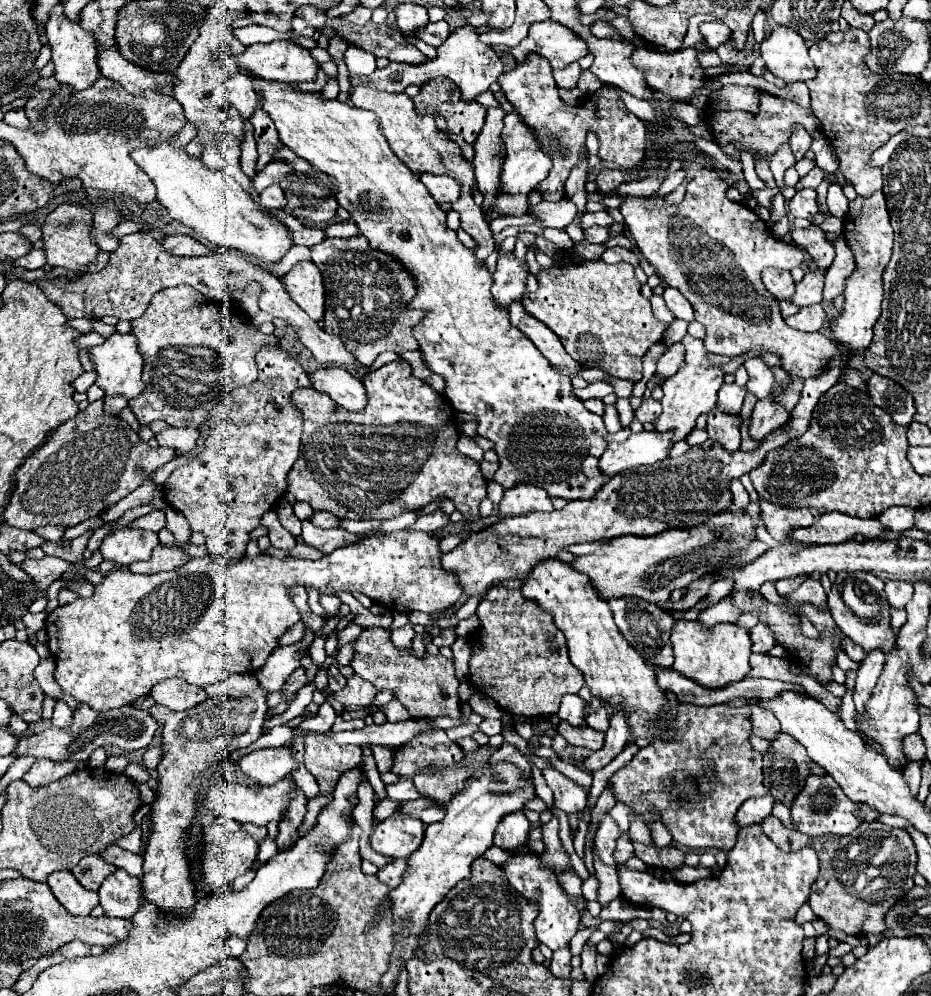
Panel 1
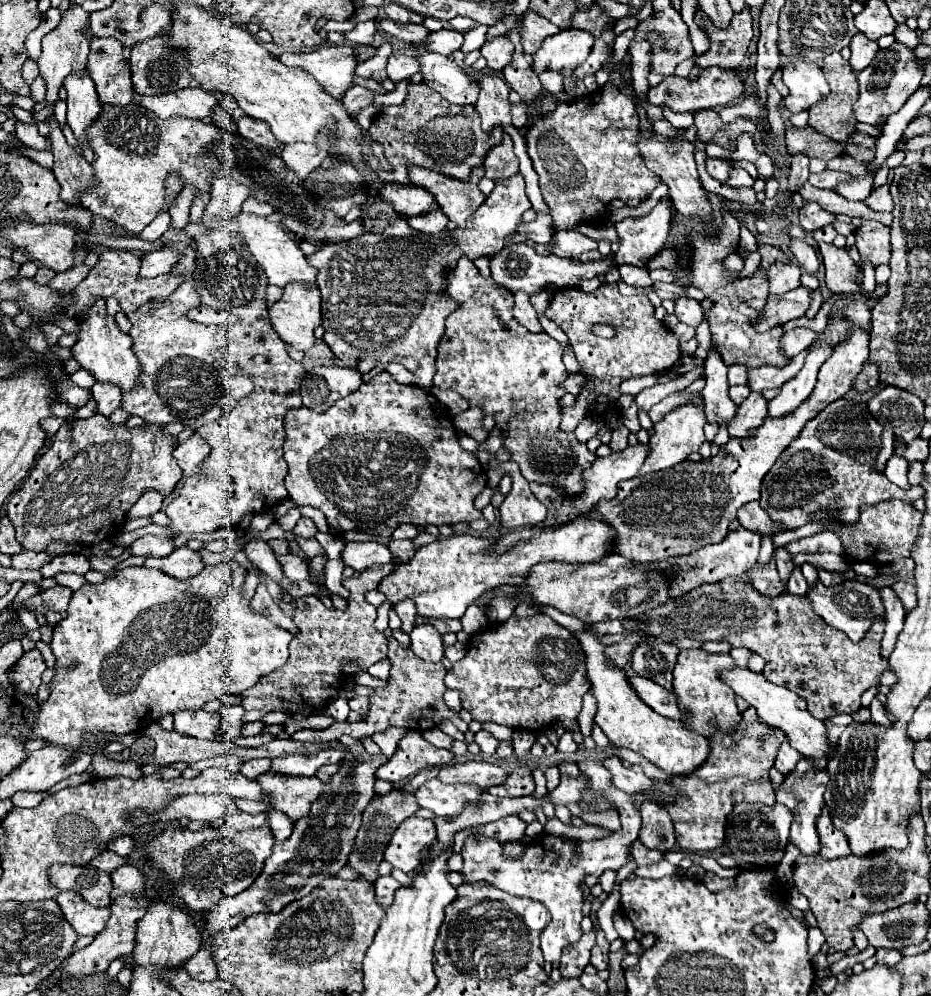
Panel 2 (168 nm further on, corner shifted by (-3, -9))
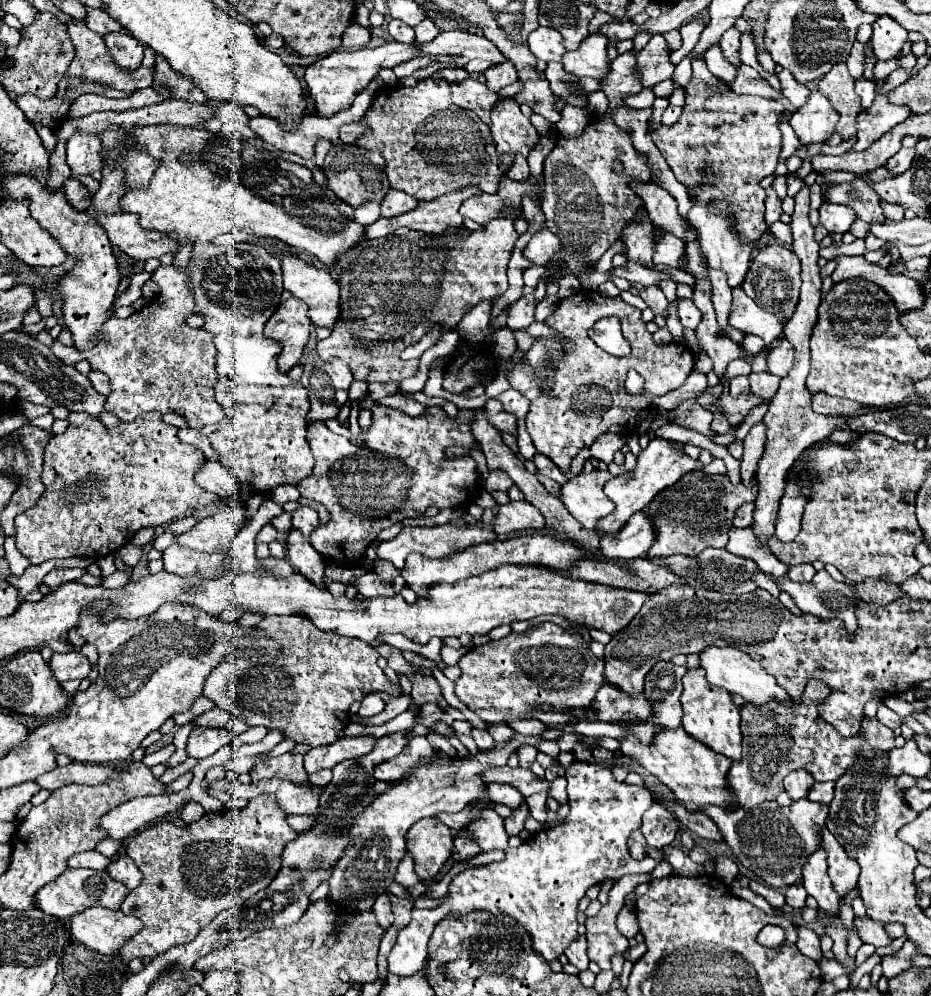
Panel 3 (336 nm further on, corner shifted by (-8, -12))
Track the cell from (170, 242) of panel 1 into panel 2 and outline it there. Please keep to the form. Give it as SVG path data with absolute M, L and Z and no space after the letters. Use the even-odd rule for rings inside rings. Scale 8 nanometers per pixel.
M163 247L151 253L145 253L141 263L141 277L157 277L163 273L171 273L171 269L177 265L181 253L171 247Z

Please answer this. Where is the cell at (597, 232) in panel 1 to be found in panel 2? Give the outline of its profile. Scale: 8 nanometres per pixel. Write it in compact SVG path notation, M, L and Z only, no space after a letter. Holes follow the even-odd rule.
M555 231L553 241L555 241L553 253L557 257L579 257L581 253L597 249L595 239L577 231Z

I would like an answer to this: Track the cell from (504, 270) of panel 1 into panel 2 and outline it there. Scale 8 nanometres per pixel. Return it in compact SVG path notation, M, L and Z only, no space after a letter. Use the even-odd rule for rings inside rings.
M515 243L509 247L503 247L493 259L491 259L491 273L493 273L493 281L503 285L507 291L517 293L517 291L525 291L529 295L537 293L543 289L543 285L553 283L557 287L573 287L579 283L579 279L591 279L599 273L607 273L611 267L615 265L613 259L601 259L601 261L589 261L583 265L575 265L571 259L561 259L557 255L547 255L541 257L535 253L535 249L527 247L525 243Z

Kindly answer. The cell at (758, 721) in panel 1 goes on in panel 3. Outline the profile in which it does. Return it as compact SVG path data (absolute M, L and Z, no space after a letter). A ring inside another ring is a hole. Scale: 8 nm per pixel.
M802 770L790 772L784 778L784 788L786 788L792 802L796 802L800 798L806 798L808 790L810 790L810 784L814 784L814 778L808 772L802 772Z

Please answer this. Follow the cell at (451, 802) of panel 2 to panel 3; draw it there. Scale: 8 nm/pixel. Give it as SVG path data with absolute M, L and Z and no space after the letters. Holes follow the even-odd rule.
M580 760L572 762L566 770L566 780L570 806L566 822L558 828L540 830L518 848L510 848L507 844L504 819L488 808L492 802L486 800L486 794L478 800L478 804L474 804L482 816L470 822L468 830L472 830L482 851L501 848L506 850L506 858L460 872L450 882L448 896L438 908L414 910L410 924L398 932L398 940L388 954L390 974L402 978L418 974L424 968L426 946L434 926L444 918L462 918L474 910L494 916L508 914L528 932L534 952L538 952L544 960L556 960L578 936L578 902L590 886L600 884L606 878L618 880L626 874L650 874L660 864L652 858L634 860L626 848L628 836L640 828L644 812L654 804L652 794L644 786L630 786L626 782L620 784L614 780L610 768Z

